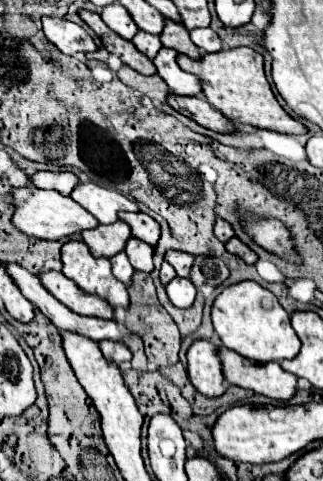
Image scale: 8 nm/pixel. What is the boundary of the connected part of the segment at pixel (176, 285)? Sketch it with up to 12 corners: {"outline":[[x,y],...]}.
{"outline":[[176,276],[166,284],[168,298],[178,308],[190,308],[196,286]]}

